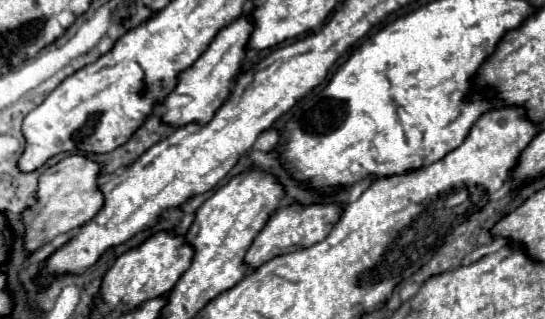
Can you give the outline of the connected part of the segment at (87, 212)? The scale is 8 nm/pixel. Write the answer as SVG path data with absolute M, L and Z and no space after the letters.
M76 153L76 155L64 157L62 161L48 167L40 175L38 189L36 189L36 203L22 211L22 225L26 227L22 245L28 253L38 251L46 243L54 241L58 235L64 235L64 233L88 223L100 211L104 197L96 187L98 173L100 173L98 163L90 161L82 153Z

